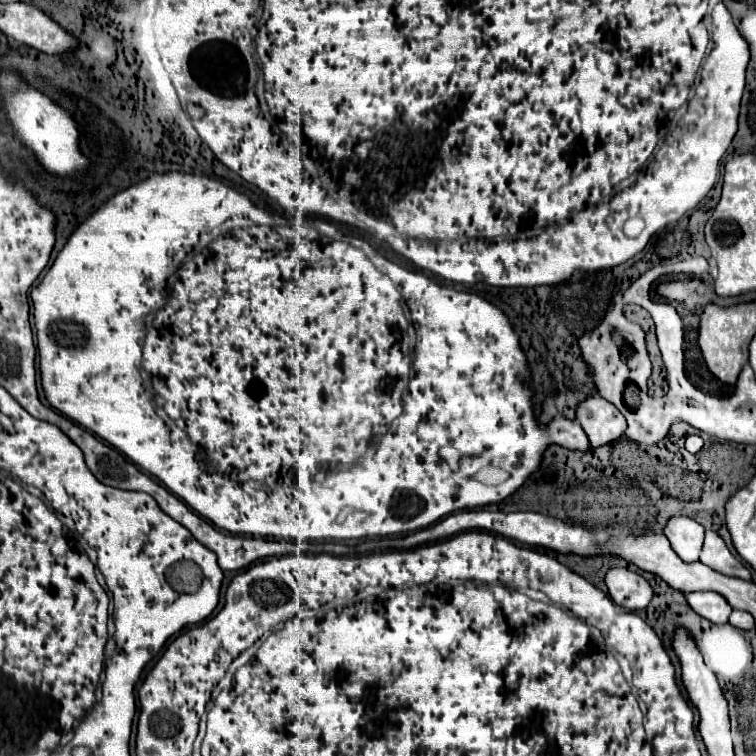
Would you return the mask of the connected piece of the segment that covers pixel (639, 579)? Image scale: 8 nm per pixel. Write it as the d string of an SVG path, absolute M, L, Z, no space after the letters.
M613 567L605 577L609 597L623 609L639 611L645 609L653 597L653 589L647 579L627 567Z

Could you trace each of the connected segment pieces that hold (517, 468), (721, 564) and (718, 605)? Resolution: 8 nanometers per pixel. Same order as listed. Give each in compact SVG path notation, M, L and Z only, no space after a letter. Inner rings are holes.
M165 173L165 175L151 175L151 177L149 177L149 179L147 179L147 181L145 181L145 183L139 183L139 185L133 185L133 187L129 187L129 189L125 189L125 191L121 191L121 193L117 193L117 195L115 195L115 197L111 197L111 199L109 199L109 201L107 201L107 203L105 203L105 205L101 205L101 207L99 207L99 209L97 209L97 213L93 213L93 215L91 215L91 217L89 217L89 219L87 219L87 221L85 221L85 223L83 223L83 225L81 225L81 227L79 227L79 229L77 229L77 231L75 231L75 233L73 233L73 235L71 235L71 237L69 237L69 241L67 241L67 243L65 243L65 247L63 247L63 249L61 249L61 251L59 251L59 255L57 255L57 259L55 259L55 263L53 263L53 267L51 267L51 269L49 269L49 271L47 271L47 275L45 275L45 277L43 277L43 281L41 281L41 283L39 283L39 285L37 285L37 287L35 287L35 289L33 289L33 291L31 291L31 299L33 299L33 307L35 307L35 327L37 327L37 331L39 331L39 335L37 335L37 337L39 337L39 355L41 355L41 363L39 363L39 365L41 365L41 383L43 383L43 391L45 391L45 397L47 397L47 401L49 401L49 403L51 403L51 407L53 407L53 409L57 409L57 411L59 411L59 413L63 413L63 415L65 415L65 417L69 417L69 419L73 419L73 421L77 421L77 423L81 423L81 425L83 425L83 427L85 427L85 429L89 429L89 431L91 431L91 433L95 433L95 435L97 435L97 437L101 437L101 439L105 439L105 441L107 441L107 443L109 443L109 445L113 445L113 447L115 447L115 449L119 449L119 451L121 451L121 453L125 453L125 455L127 455L127 457L129 457L129 459L131 459L131 461L133 461L133 463L135 463L135 465L139 465L139 467L143 467L143 471L147 471L147 473L151 473L151 475L153 475L153 477L157 477L157 479L159 479L159 481L161 481L161 483L163 483L163 485L165 485L165 487L167 487L167 489L169 489L169 491L171 491L171 493L175 493L175 495L179 495L179 499L183 499L183 501L185 501L185 503L187 503L187 505L189 505L189 507L191 507L191 509L193 509L193 511L195 511L195 513L197 513L197 515L201 515L201 517L207 517L207 519L209 519L209 521L211 521L211 523L215 523L215 525L217 525L217 527L221 527L221 529L225 529L225 531L229 531L229 533L235 533L235 534L243 534L243 535L251 535L251 536L255 536L255 537L273 537L273 538L274 538L274 539L277 539L277 540L280 540L280 539L284 539L284 540L290 540L290 541L296 541L296 542L304 542L304 541L315 541L315 542L322 542L322 541L336 541L336 542L340 542L340 541L344 541L344 540L349 540L349 539L368 539L368 538L375 538L375 537L387 537L387 535L397 535L397 533L411 533L411 531L419 531L419 529L423 529L423 527L429 527L429 525L433 525L433 523L435 523L435 521L439 521L439 519L441 519L441 517L447 517L447 515L449 515L449 513L453 513L453 511L459 511L459 509L471 509L471 507L481 507L481 505L489 505L489 503L499 503L499 501L501 501L501 499L505 499L505 497L507 497L507 495L511 495L511 493L513 493L513 491L515 491L515 489L519 489L519 487L521 487L521 485L523 485L523 481L525 481L525 479L527 479L527 475L531 475L531 471L535 471L535 467L539 467L539 459L541 459L541 453L543 453L543 447L545 447L545 445L549 445L549 443L557 443L557 445L561 445L561 447L567 447L567 449L571 449L571 451L587 451L587 449L589 449L589 447L591 447L591 445L589 445L589 439L587 439L587 435L585 435L585 431L583 431L583 427L579 427L579 423L577 423L577 421L569 421L569 419L555 419L555 421L551 421L551 423L549 423L549 427L541 427L541 425L539 425L539 423L537 423L537 421L535 421L535 417L533 417L533 405L531 405L531 395L533 395L533 393L531 393L531 391L529 391L529 389L527 389L527 387L525 387L525 385L523 385L523 381L525 381L525 377L527 377L527 359L525 359L525 355L523 355L523 351L521 351L521 347L519 347L519 337L517 337L517 335L515 335L515 333L513 333L513 329L511 329L511 323L509 323L509 319L507 319L507 317L505 317L505 315L503 315L503 311L501 311L501 309L497 309L497 307L493 307L493 305L491 305L491 303L489 303L489 301L485 301L485 299L481 299L481 297L479 297L479 295L475 295L475 293L463 293L463 291L455 291L455 289L449 289L449 287L441 287L441 285L437 285L437 283L433 283L433 281L431 281L431 279L429 279L429 277L425 277L425 275L423 275L423 273L413 273L413 271L405 271L405 269L401 269L401 267L397 267L397 265L393 265L393 271L395 271L395 273L397 273L397 275L393 275L393 279L391 279L391 277L389 277L389 275L387 275L387 273L383 273L383 271L379 271L379 269L377 269L377 267L375 267L375 265L373 265L373 263L371 263L371 261L369 261L369 257L367 257L367 255L365 255L365 253L363 253L363 251L361 251L361 249L357 249L357 247L353 247L353 245L351 245L351 243L347 243L347 241L343 241L343 239L335 239L335 237L327 237L327 235L321 235L321 233L319 233L319 231L317 231L317 227L315 227L315 231L309 231L309 229L305 229L305 227L291 227L291 225L289 225L289 231L291 231L291 237L289 237L289 239L285 239L285 237L283 237L283 239L277 239L277 235L275 235L275 233L273 233L273 231L271 231L271 229L273 229L273 227L275 227L275 221L273 221L273 217L271 217L271 215L267 215L267 213L265 213L265 211L261 211L261 209L257 209L257 207L255 207L255 205L253 205L253 203L251 203L251 201L249 201L249 199L247 199L247 197L245 197L245 195L241 195L241 193L237 193L237 191L233 191L233 189L231 189L231 187L227 187L227 185L223 185L223 183L221 183L221 181L217 181L217 179L209 179L209 177L197 177L197 175L187 175L187 173ZM249 227L253 227L253 237L255 237L255 239L253 239L253 237L251 237L251 235L249 235L249 239L243 239L243 237L241 237L241 239L237 239L237 237L235 237L235 233L237 233L237 229L249 229ZM409 321L411 321L411 323L413 323L413 325L415 325L415 333L417 333L417 343L415 343L415 355L413 355L413 371L415 371L415 377L411 377L411 381L409 381L409 365L411 365L411 349L409 349L409 345L405 345L405 341L403 341L403 339L405 339L405 329L407 329L407 323L409 323ZM141 369L145 369L145 371L147 371L147 373L151 373L151 377L149 377L149 379L151 379L151 383L153 383L153 393L151 393L151 391L149 391L149 387L147 387L147 385L145 385L145 381L143 381L143 375L141 375ZM399 377L405 377L405 379L407 379L407 381L409 381L409 393L407 393L407 395L405 395L405 397L403 397L403 391L405 391L405 383L399 383ZM159 411L161 411L161 413L165 413L165 415L167 415L167 417L169 417L169 419L173 419L173 421L175 421L175 423L177 423L177 425L179 425L179 429L183 429L183 437L181 437L181 439L171 439L171 429L169 429L169 425L167 425L167 423L165 423L165 419L163 419L163 417L161 417L161 413L159 413ZM445 443L451 443L451 445L453 445L453 447L457 447L457 449L459 449L459 453L461 453L461 459L459 459L459 469L457 469L457 471L451 471L451 469L449 469L449 465L447 465L447 463L445 463L445 461L443 461L443 459L441 459L441 457L439 457L439 455L437 455L437 447L439 447L439 445L445 445ZM487 465L491 465L491 467L499 467L499 469L505 469L505 471L507 471L507 473L509 473L509 477L507 477L507 479L505 479L505 481L503 481L503 483L499 483L499 485L483 485L483 483L479 483L479 481L477 481L477 479L475 479L475 473L477 473L477 471L479 471L479 469L481 469L481 467L487 467Z
M711 529L705 531L705 545L701 551L701 561L723 575L751 581L751 571L747 569L747 565L737 555L733 555L727 543Z
M703 591L703 593L689 593L687 603L693 607L695 613L709 619L711 623L727 623L731 615L731 607L727 599L715 591Z

